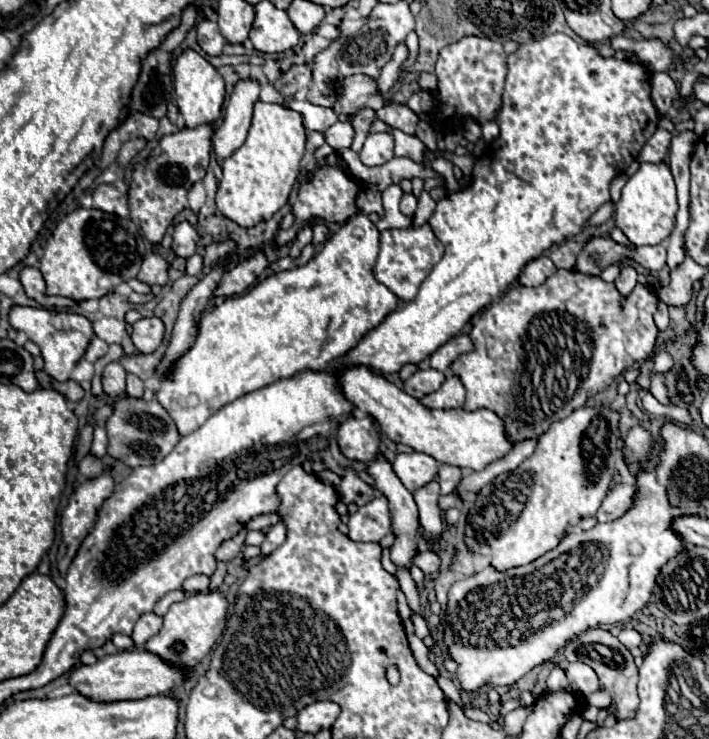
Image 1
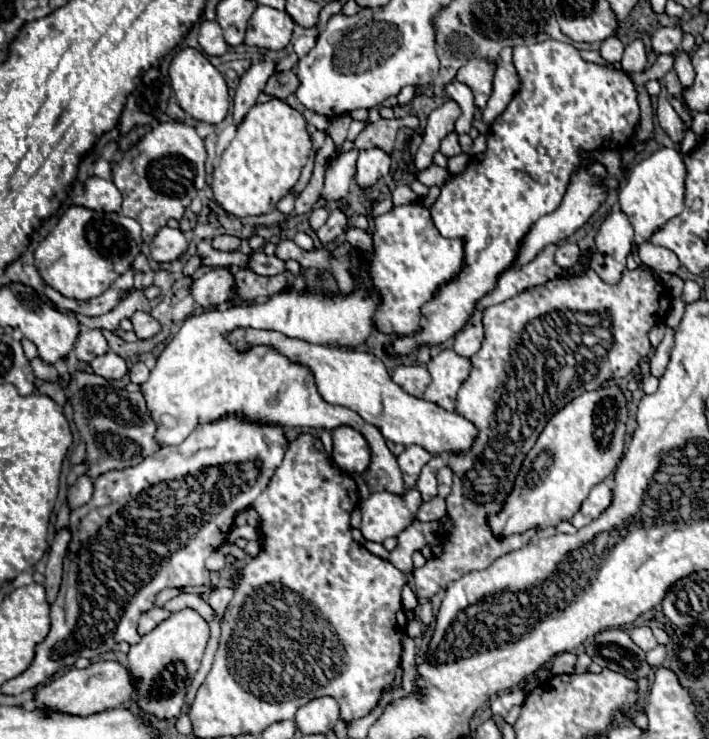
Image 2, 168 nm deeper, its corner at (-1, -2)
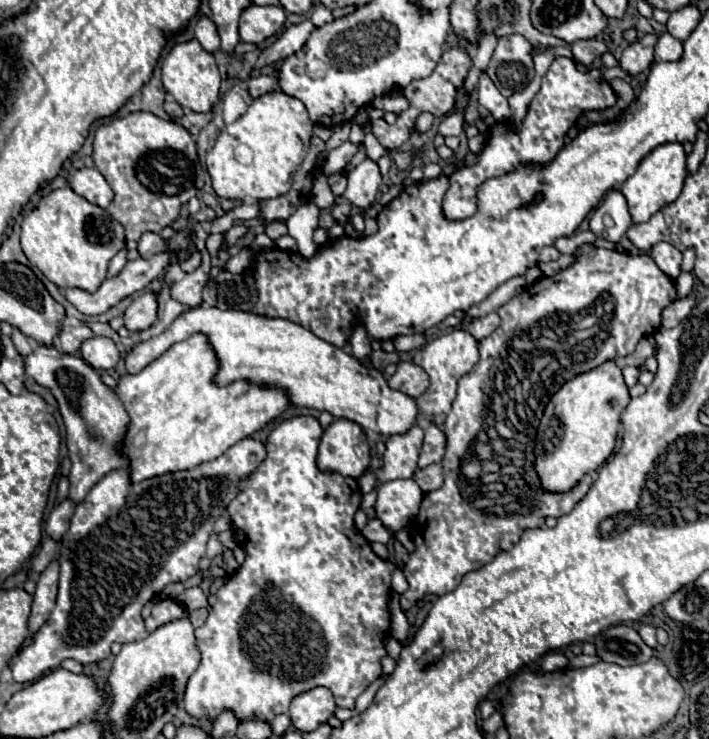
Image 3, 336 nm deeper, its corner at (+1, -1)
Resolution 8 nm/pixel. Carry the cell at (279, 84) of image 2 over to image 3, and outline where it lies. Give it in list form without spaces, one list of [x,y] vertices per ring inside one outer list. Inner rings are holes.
[[[258,76],[258,78],[250,78],[248,80],[248,94],[252,98],[260,98],[262,94],[270,92],[270,90],[276,90],[276,80],[270,78],[270,76]]]

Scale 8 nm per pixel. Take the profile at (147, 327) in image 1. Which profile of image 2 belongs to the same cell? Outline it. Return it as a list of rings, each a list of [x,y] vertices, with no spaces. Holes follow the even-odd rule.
[[[134,313],[132,317],[130,317],[130,321],[132,321],[132,325],[134,325],[134,333],[138,335],[138,339],[150,339],[150,337],[154,337],[156,333],[160,333],[160,323],[154,319],[154,317],[150,317],[148,313]]]

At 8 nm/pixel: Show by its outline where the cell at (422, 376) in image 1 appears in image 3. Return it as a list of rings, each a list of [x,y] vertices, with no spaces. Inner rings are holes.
[[[400,362],[396,372],[388,378],[388,386],[410,398],[418,398],[428,388],[428,374],[414,362]]]

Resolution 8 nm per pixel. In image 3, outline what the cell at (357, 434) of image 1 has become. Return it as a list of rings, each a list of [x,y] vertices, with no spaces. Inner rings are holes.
[[[334,420],[322,434],[316,464],[322,472],[358,478],[370,466],[370,448],[360,424]]]

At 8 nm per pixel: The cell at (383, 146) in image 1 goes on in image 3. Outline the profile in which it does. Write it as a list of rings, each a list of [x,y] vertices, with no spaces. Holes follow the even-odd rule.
[[[366,158],[360,166],[356,166],[348,176],[348,186],[344,192],[344,198],[348,198],[354,206],[366,210],[376,200],[378,186],[380,186],[380,170],[378,164]]]

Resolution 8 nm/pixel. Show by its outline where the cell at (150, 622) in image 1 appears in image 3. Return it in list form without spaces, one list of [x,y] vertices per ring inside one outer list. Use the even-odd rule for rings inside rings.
[[[164,598],[162,602],[154,604],[152,608],[152,616],[146,620],[146,630],[148,632],[154,632],[156,628],[168,624],[168,622],[174,622],[174,620],[180,620],[186,616],[186,610],[172,598]]]

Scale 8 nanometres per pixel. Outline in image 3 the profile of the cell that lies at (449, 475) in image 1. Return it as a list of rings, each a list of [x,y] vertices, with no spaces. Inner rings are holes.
[[[432,464],[432,466],[426,466],[426,468],[418,468],[416,474],[414,474],[414,480],[422,488],[422,492],[432,492],[432,490],[440,488],[442,482],[444,482],[442,466],[440,464]]]

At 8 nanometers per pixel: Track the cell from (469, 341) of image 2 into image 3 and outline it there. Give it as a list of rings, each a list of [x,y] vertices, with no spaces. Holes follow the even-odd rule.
[[[490,312],[470,324],[466,324],[466,330],[470,330],[470,334],[476,338],[476,340],[482,340],[486,336],[490,336],[496,328],[500,326],[500,316],[496,312]]]

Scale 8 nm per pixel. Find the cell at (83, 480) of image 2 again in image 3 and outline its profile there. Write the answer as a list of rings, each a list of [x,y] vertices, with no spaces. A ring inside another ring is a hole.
[[[68,498],[50,512],[50,516],[48,516],[48,520],[46,520],[46,532],[50,534],[50,538],[54,538],[56,542],[60,542],[62,534],[64,534],[64,532],[68,530],[68,526],[70,526],[72,514],[74,514],[74,504],[72,504],[72,500],[68,500]]]

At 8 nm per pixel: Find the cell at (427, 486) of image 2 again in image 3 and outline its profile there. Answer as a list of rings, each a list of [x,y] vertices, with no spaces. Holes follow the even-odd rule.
[[[430,424],[424,434],[424,444],[422,444],[418,466],[426,468],[428,464],[440,462],[444,456],[444,450],[446,450],[446,434],[436,424]]]

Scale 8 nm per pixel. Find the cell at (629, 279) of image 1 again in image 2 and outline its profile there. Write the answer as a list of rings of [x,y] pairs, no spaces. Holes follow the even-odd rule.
[[[612,211],[600,225],[596,253],[590,267],[610,285],[618,283],[618,279],[622,279],[622,271],[626,271],[626,257],[632,249],[632,233],[632,225],[622,211]]]

